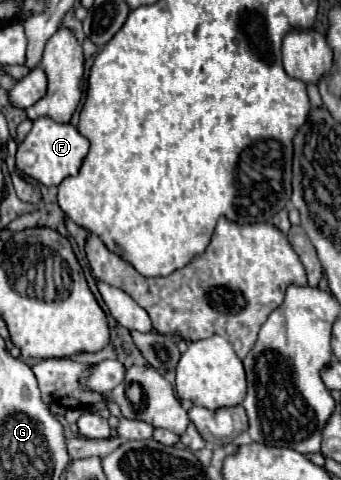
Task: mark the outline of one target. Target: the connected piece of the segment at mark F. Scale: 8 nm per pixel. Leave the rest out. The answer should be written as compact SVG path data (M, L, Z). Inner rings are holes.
M40 117L34 121L32 131L26 135L26 139L20 143L16 151L16 167L24 175L36 179L46 187L58 187L66 177L74 177L80 171L86 153L88 153L88 139L82 137L76 127L72 127L70 123L60 125L48 117ZM26 159L34 159L34 163Z

